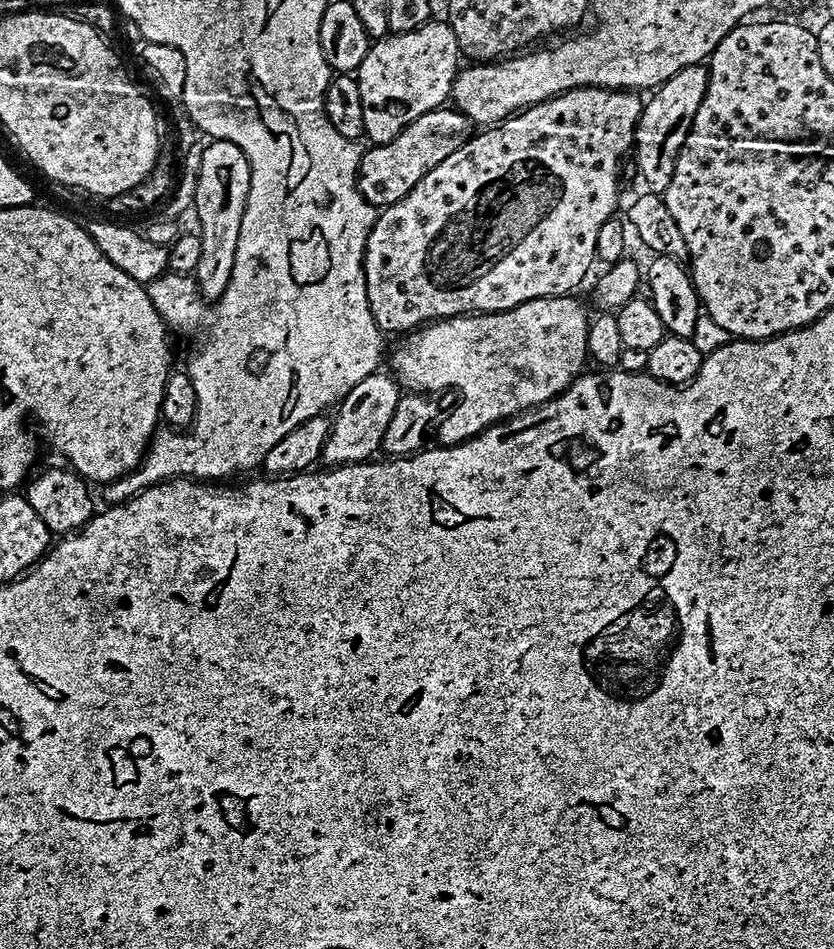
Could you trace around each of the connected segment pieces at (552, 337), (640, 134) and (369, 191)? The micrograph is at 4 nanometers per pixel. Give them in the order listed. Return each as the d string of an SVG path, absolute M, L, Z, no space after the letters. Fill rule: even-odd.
M575 295L553 296L543 300L531 300L525 304L520 304L516 308L511 308L505 312L486 312L483 314L473 314L470 316L449 316L447 320L434 320L430 324L423 325L419 330L413 330L403 337L404 340L396 349L391 349L390 360L392 356L392 368L394 379L401 389L407 390L412 394L436 394L432 392L444 392L447 388L453 388L460 395L460 401L452 408L452 413L448 417L445 415L439 421L440 428L439 443L444 446L453 446L461 444L464 441L471 440L473 437L487 431L501 422L511 421L513 418L519 417L521 414L527 413L529 410L535 409L537 406L546 405L555 400L561 393L564 393L568 387L572 385L573 380L585 371L584 360L589 359L588 354L588 330L590 327L590 316L584 313L582 305L576 301Z
M703 63L686 66L678 70L678 74L671 76L666 83L659 85L649 95L653 96L643 105L640 120L636 124L634 157L636 156L636 168L640 171L641 178L648 183L647 191L663 194L670 186L678 154L688 133L692 131L694 114L698 106L702 106L702 98L706 98L709 73Z
M452 106L435 108L433 112L422 114L414 122L407 124L390 142L369 147L369 152L367 149L361 155L360 171L357 173L357 187L360 193L364 195L366 202L377 210L389 208L394 202L406 198L406 194L414 190L414 186L418 186L418 182L422 182L425 174L434 170L434 166L442 162L442 158L450 158L454 150L461 148L470 139L468 128L470 129L470 121Z

